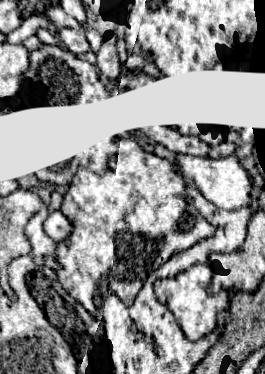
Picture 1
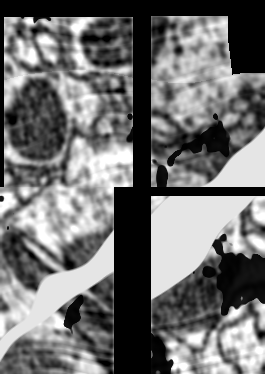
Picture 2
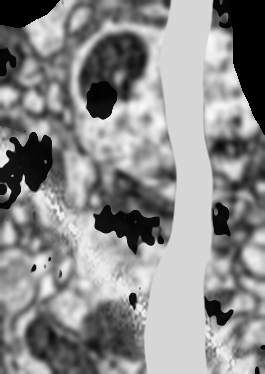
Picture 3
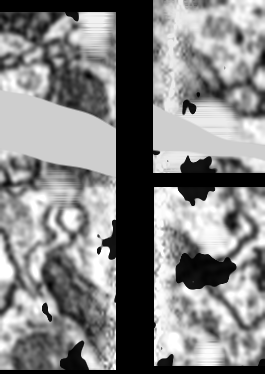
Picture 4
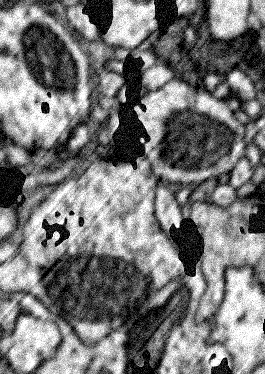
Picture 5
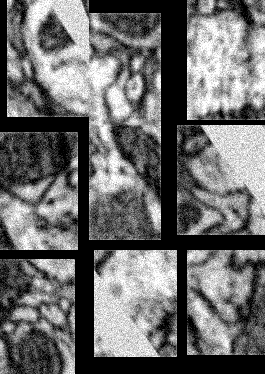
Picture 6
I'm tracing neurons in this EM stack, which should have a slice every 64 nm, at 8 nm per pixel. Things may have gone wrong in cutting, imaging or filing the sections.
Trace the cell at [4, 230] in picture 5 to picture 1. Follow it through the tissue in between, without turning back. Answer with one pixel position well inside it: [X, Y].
[224, 182]

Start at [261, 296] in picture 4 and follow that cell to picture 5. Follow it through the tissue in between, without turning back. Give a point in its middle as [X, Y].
[35, 340]

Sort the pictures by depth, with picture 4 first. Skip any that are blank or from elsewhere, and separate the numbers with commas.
4, 1, 6, 3, 2, 5

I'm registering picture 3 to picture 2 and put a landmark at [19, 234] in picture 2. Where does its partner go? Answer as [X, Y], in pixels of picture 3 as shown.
[47, 321]

